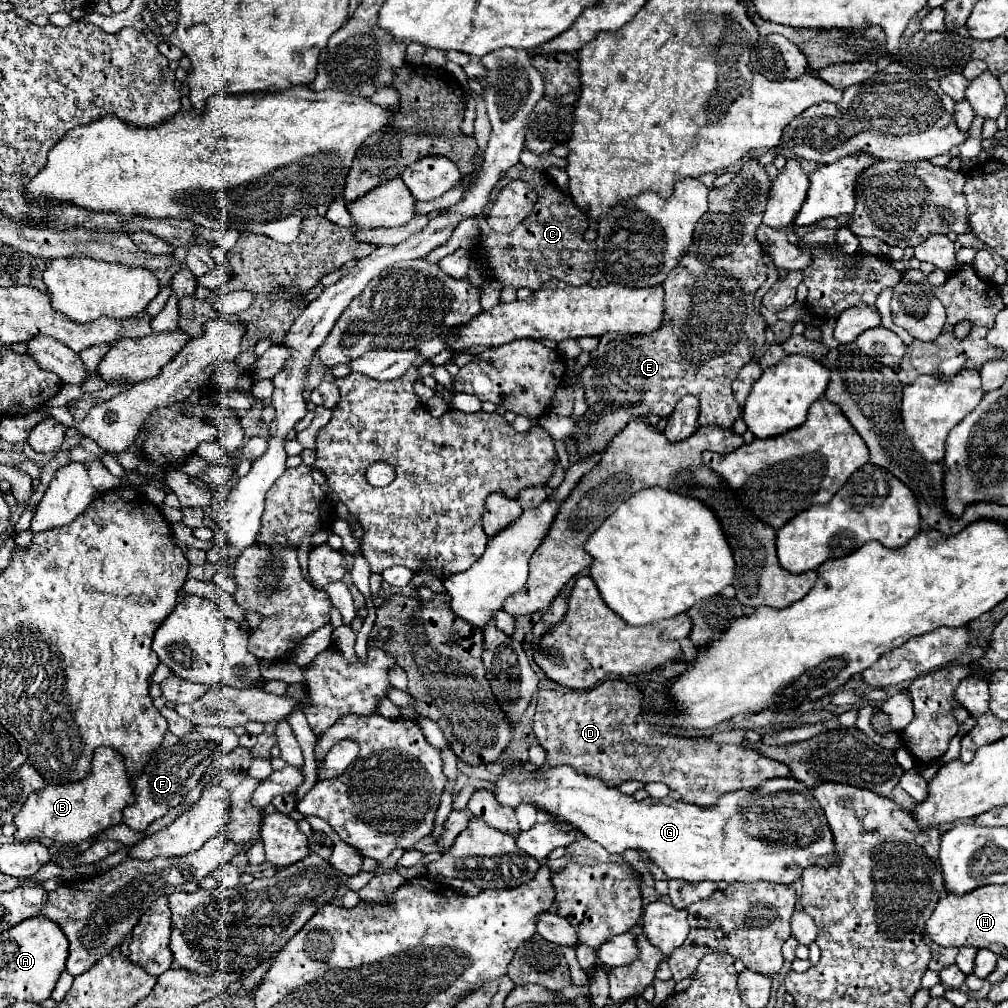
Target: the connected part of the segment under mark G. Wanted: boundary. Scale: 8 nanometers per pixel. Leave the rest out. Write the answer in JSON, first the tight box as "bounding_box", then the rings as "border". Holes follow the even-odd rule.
{"bounding_box":[490,760,834,884],"border":[[[508,760],[508,766],[504,770],[504,774],[498,778],[498,782],[494,784],[494,788],[490,790],[498,802],[498,806],[508,806],[508,808],[518,808],[520,804],[530,804],[534,806],[536,810],[540,812],[546,812],[546,814],[552,814],[556,816],[560,822],[566,822],[570,824],[574,830],[578,830],[580,834],[584,834],[588,840],[600,844],[602,848],[606,848],[610,854],[624,854],[624,850],[642,850],[648,854],[648,858],[658,866],[662,868],[668,878],[682,878],[682,880],[688,880],[688,882],[700,882],[700,880],[712,880],[712,882],[756,882],[756,880],[766,880],[766,882],[778,882],[778,884],[794,884],[800,880],[802,876],[802,870],[808,868],[808,866],[830,866],[830,860],[834,860],[834,846],[832,846],[832,832],[826,824],[826,818],[824,818],[824,812],[820,808],[820,804],[814,800],[812,792],[798,780],[794,780],[792,776],[788,778],[776,778],[780,780],[780,788],[776,790],[770,790],[764,782],[764,788],[760,790],[736,790],[736,792],[728,792],[728,794],[722,794],[714,806],[708,806],[708,808],[700,808],[696,804],[688,804],[688,802],[682,802],[682,800],[674,800],[670,796],[658,800],[658,798],[644,798],[644,800],[634,800],[632,796],[626,796],[622,794],[618,788],[612,788],[608,786],[604,780],[596,778],[596,776],[588,776],[588,774],[578,774],[572,766],[556,766],[556,768],[548,768],[548,770],[528,770],[524,766],[522,760]],[[748,810],[764,810],[764,838],[758,838],[758,836],[750,836],[748,832],[748,826],[750,826],[750,818],[746,820],[744,812]]]}

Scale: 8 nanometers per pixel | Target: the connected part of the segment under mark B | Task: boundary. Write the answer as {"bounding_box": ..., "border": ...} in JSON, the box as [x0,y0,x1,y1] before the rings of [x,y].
{"bounding_box":[14,748,136,844],"border":[[[98,748],[92,758],[90,774],[84,780],[70,784],[46,786],[44,790],[32,792],[24,802],[22,810],[14,816],[16,834],[14,838],[22,842],[30,840],[50,840],[56,844],[80,844],[110,826],[122,822],[122,810],[136,802],[132,778],[126,774],[124,758],[114,748]]]}

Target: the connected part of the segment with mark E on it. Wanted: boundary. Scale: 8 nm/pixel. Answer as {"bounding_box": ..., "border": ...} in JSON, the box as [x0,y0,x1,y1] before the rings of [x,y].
{"bounding_box":[576,160,770,456],"border":[[[748,160],[728,186],[712,188],[708,194],[708,212],[698,220],[694,240],[688,252],[664,280],[666,324],[658,332],[646,336],[606,334],[604,338],[600,338],[598,348],[590,352],[592,362],[584,368],[580,382],[586,386],[586,402],[588,408],[596,412],[598,422],[590,422],[590,428],[594,432],[592,438],[576,438],[580,456],[602,452],[606,444],[632,418],[644,418],[650,412],[658,416],[670,416],[676,402],[686,394],[692,394],[700,400],[700,426],[732,428],[734,422],[742,416],[742,406],[734,400],[730,384],[734,376],[740,372],[740,368],[750,362],[752,348],[756,352],[766,342],[766,322],[754,310],[754,294],[766,282],[766,266],[762,262],[762,246],[756,240],[756,228],[762,222],[768,192],[770,178],[766,170],[758,164],[758,160]]]}

